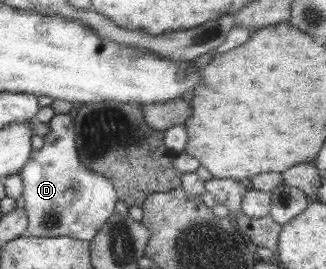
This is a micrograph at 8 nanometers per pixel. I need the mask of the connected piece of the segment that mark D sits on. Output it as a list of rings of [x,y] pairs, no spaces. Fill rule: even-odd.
[[[54,114],[47,126],[48,131],[42,137],[42,147],[29,153],[29,159],[18,173],[21,176],[21,197],[25,200],[23,211],[28,222],[25,234],[32,237],[71,237],[89,242],[113,215],[115,203],[118,201],[116,192],[109,180],[81,165],[75,149],[73,119],[69,115]]]

